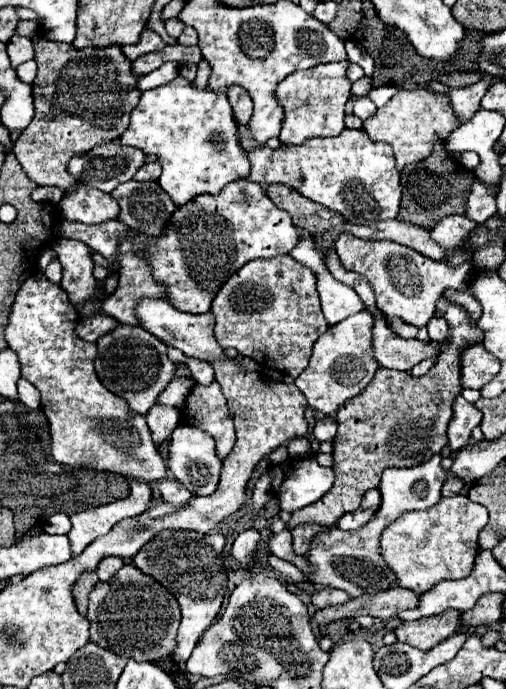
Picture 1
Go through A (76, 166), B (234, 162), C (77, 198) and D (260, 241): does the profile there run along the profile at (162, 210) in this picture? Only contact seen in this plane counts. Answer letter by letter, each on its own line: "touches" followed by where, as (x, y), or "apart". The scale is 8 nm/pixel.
A: touches (119, 184)
B: touches (167, 193)
C: touches (117, 204)
D: touches (167, 225)

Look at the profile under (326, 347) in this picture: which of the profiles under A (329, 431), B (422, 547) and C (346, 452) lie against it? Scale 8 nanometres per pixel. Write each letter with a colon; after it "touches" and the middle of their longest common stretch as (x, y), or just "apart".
A: touches (326, 415)
B: apart
C: touches (359, 392)

